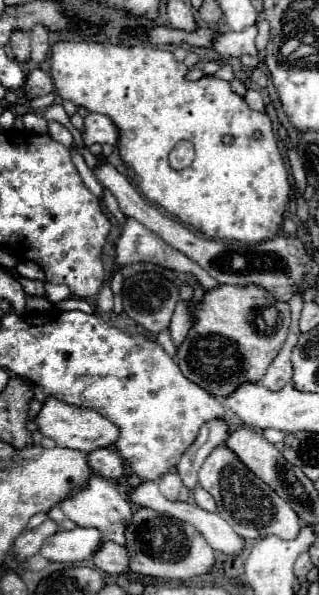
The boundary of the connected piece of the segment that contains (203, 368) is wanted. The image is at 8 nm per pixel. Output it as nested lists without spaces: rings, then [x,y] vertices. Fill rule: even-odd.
[[[219,284],[205,290],[199,302],[191,300],[189,314],[193,324],[187,338],[177,348],[175,362],[187,380],[217,398],[233,394],[239,384],[257,384],[265,376],[265,370],[285,342],[291,322],[289,304],[275,300],[267,290],[257,286],[239,288]]]

